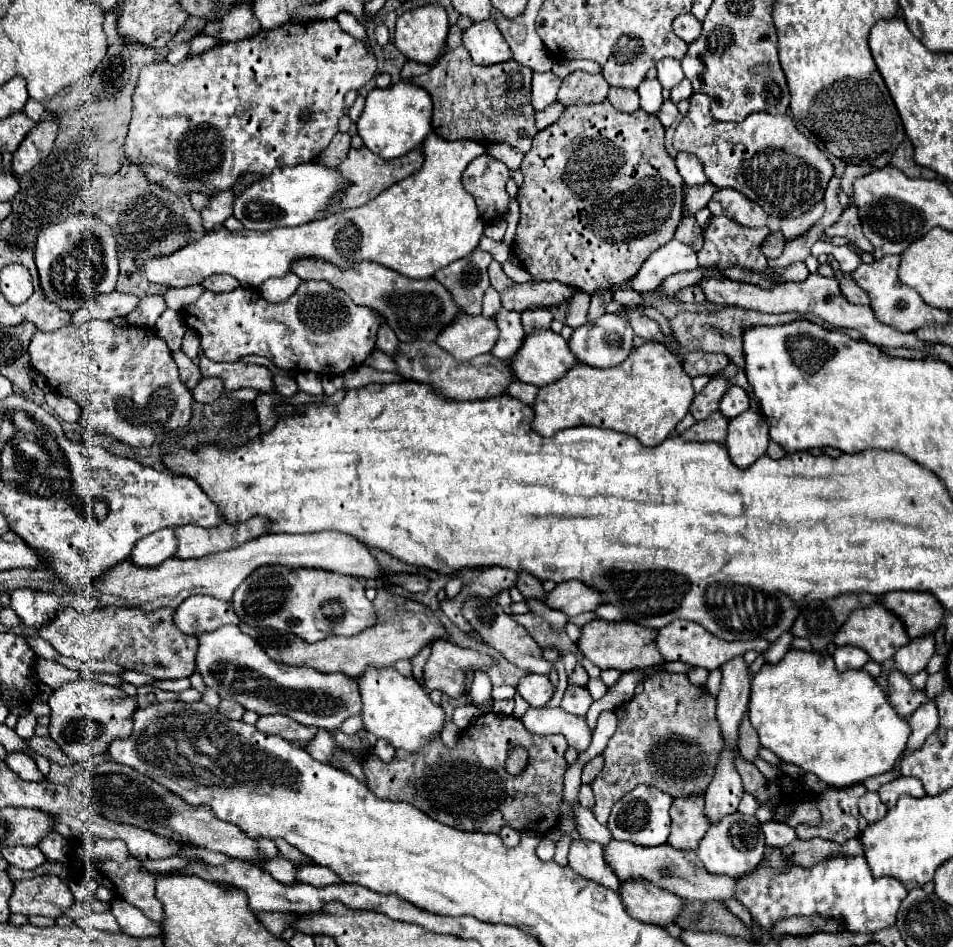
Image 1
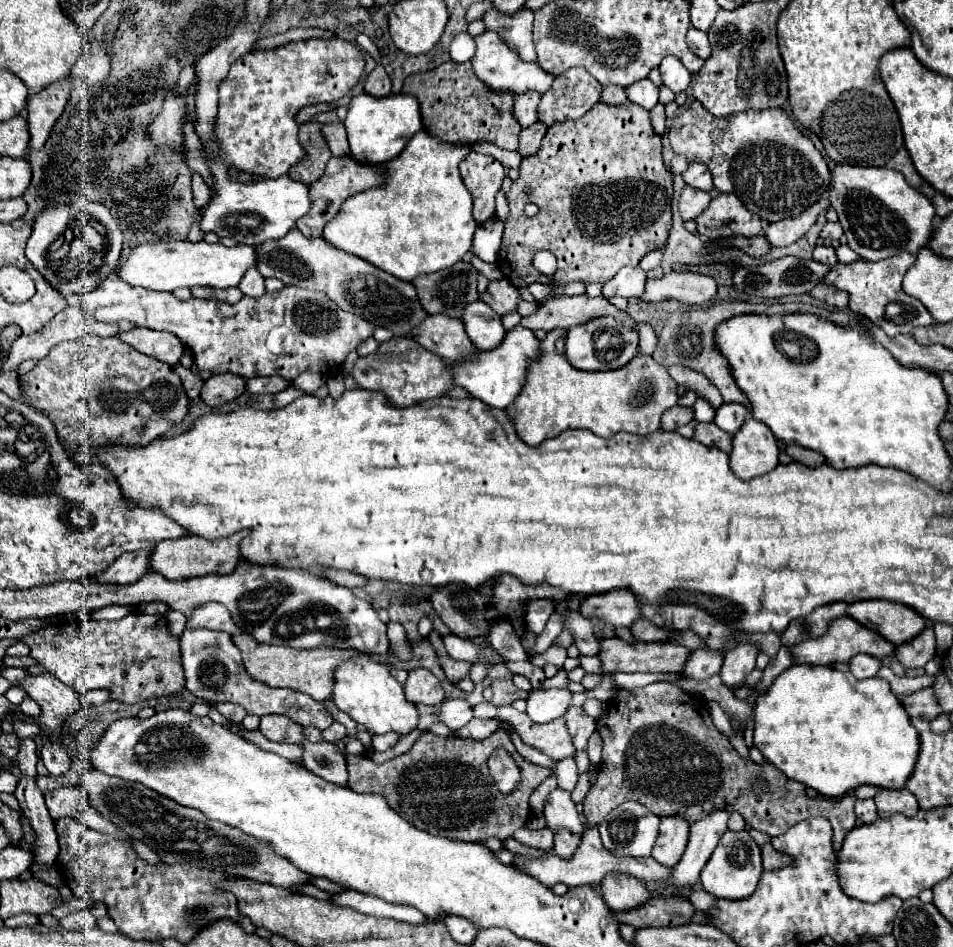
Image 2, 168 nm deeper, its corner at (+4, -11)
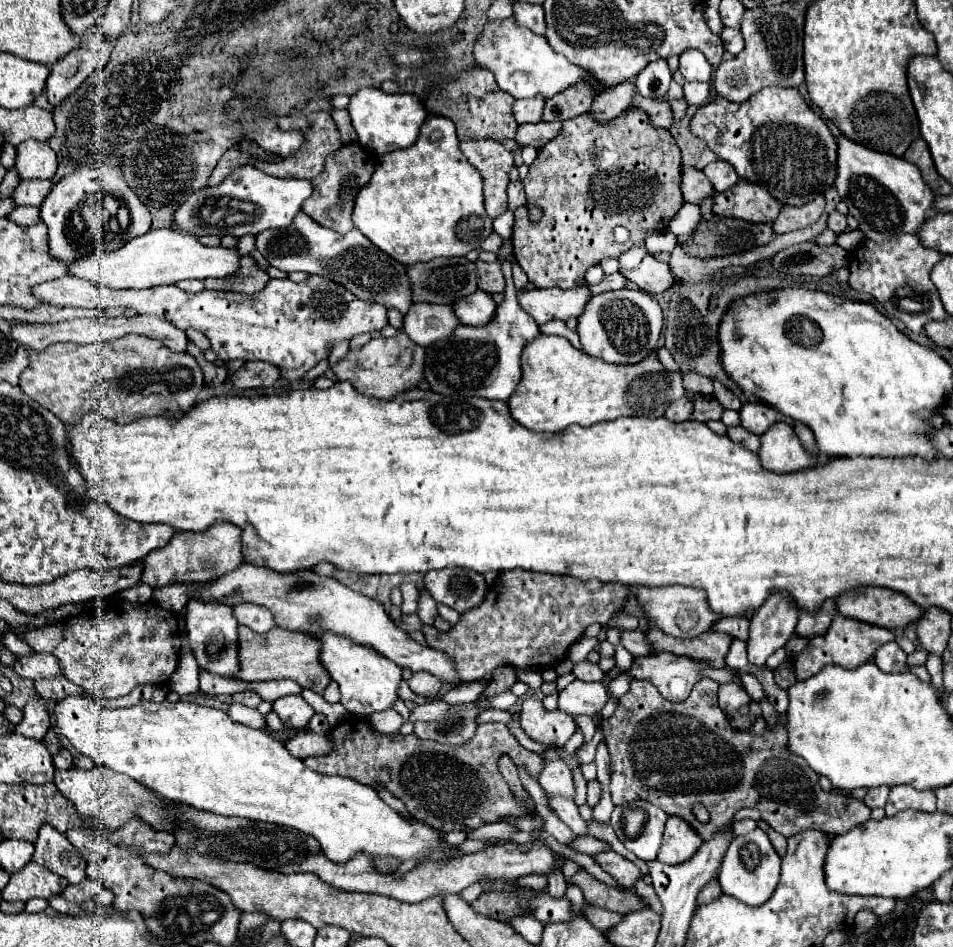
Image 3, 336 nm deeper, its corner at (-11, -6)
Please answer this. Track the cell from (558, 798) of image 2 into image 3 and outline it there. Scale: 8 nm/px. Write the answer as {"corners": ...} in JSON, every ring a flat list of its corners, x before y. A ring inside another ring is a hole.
{"corners":[[549,761,543,773,539,775,539,785,549,797,575,799,575,781,563,761]]}

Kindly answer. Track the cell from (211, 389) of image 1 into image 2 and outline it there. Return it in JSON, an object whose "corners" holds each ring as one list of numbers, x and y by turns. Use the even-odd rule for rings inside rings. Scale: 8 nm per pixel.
{"corners":[[224,372,224,374,214,374,204,382,202,388,202,400,208,406,222,406,234,398,238,398,240,394,244,394,246,390,246,380,238,374,232,372]]}

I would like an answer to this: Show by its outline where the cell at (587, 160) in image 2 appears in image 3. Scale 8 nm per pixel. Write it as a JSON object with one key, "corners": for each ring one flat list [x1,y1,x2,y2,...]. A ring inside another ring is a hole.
{"corners":[[629,107,623,115,611,121,597,121,591,113,579,115,577,119,565,121,561,133,539,149,537,159,529,167,527,179,523,179,523,189,529,205,539,205,543,217,533,225,527,217,527,207,515,211,515,231,513,231,513,253,521,269,527,273,529,281,539,287,575,287,591,265,599,265,603,259,617,259,621,253,635,245,645,245,645,235,663,233,669,221,677,215,683,205,681,193,681,153,667,129,651,127,647,115,637,107],[621,225,631,237,627,243,617,245,613,241,613,229]]}

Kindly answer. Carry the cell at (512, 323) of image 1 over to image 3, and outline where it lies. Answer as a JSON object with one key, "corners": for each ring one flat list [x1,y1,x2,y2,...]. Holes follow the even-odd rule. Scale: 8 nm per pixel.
{"corners":[[475,291,475,295,469,295,467,299,459,299,457,303,453,303,453,307,459,321,469,327,483,327,491,323,497,311,497,303,485,291]]}

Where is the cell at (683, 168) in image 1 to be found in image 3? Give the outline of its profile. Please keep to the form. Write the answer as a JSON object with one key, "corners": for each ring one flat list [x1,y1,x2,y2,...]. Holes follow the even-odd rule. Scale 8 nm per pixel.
{"corners":[[715,161,715,163,709,163,703,173,707,175,707,179,713,183,715,191,721,193,721,191,727,191,729,187,733,187,739,177,735,173,735,169,727,163,727,161]]}

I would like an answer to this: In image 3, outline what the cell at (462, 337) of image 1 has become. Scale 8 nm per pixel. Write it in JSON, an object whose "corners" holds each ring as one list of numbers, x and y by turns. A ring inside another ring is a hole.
{"corners":[[415,303,403,319,405,319,403,331,417,345,423,345,423,347,437,343,445,337,451,337,453,331,461,325,451,305,443,307,443,305]]}

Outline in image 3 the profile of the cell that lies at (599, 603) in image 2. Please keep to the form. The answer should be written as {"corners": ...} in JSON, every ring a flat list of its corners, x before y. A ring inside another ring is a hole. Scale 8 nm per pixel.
{"corners":[[675,585,675,587,639,587,635,593,635,599,637,599,637,605,641,607,641,611,645,613,645,617,655,621,655,625,659,629,663,629,665,633,669,633,673,637,697,637,697,635,705,633,717,621,715,613,709,609,709,605,705,601,705,593,699,589,693,589,693,587,679,587,679,585],[681,611,695,611,697,613,697,623,689,631,683,631,677,625,677,615]]}

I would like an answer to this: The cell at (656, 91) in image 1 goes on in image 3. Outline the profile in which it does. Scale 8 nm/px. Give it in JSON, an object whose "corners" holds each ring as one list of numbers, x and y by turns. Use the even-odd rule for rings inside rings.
{"corners":[[665,59,649,63,635,79,637,91,647,99,665,99,671,85,671,69]]}

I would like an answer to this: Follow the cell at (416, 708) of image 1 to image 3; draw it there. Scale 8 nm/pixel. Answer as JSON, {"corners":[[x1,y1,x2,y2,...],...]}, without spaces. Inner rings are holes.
{"corners":[[321,633,321,659,333,681,341,689,341,705,355,715,369,715,375,711,393,709,399,699,399,685,403,681,403,669,389,659,383,659,377,651,351,643,349,639,335,637,331,633]]}

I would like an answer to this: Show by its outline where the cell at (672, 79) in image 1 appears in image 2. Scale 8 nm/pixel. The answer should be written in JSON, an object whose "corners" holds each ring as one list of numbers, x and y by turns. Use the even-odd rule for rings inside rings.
{"corners":[[672,54,662,60,660,72,662,72,662,82,672,92,686,92,692,82,692,74,686,70,686,66,680,62,680,58,672,56]]}

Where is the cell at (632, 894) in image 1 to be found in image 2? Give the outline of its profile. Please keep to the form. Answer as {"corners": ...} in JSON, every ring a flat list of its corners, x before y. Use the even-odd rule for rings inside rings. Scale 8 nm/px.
{"corners":[[622,872,608,874,602,880,600,890,604,902,614,912,628,912,650,898,642,880,636,880,630,874,622,874]]}

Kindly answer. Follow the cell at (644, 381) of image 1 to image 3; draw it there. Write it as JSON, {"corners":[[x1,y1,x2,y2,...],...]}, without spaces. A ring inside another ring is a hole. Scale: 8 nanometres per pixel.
{"corners":[[537,337,523,349,521,369,523,377,519,389,509,399,509,409,515,421,537,433,559,433,573,423,593,425,617,417,663,417,663,411,669,407,669,403,685,395,681,373,663,367,657,355,647,355,635,365,607,365,601,359,593,359,575,349,565,337]]}

